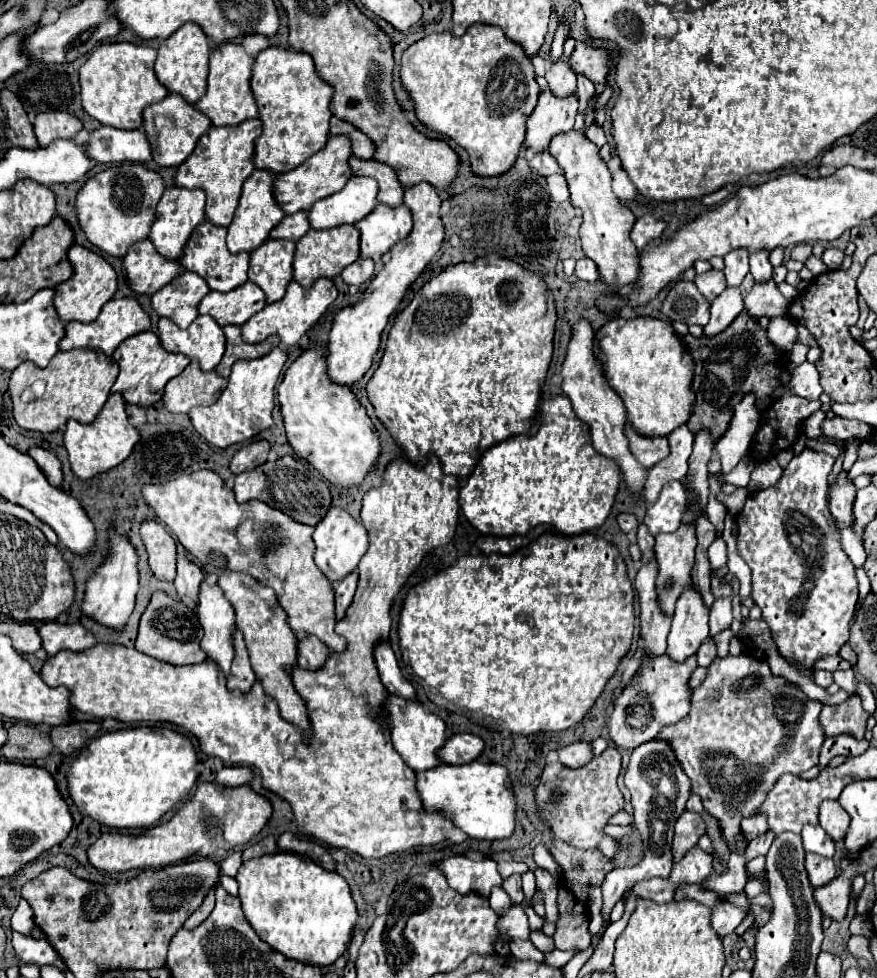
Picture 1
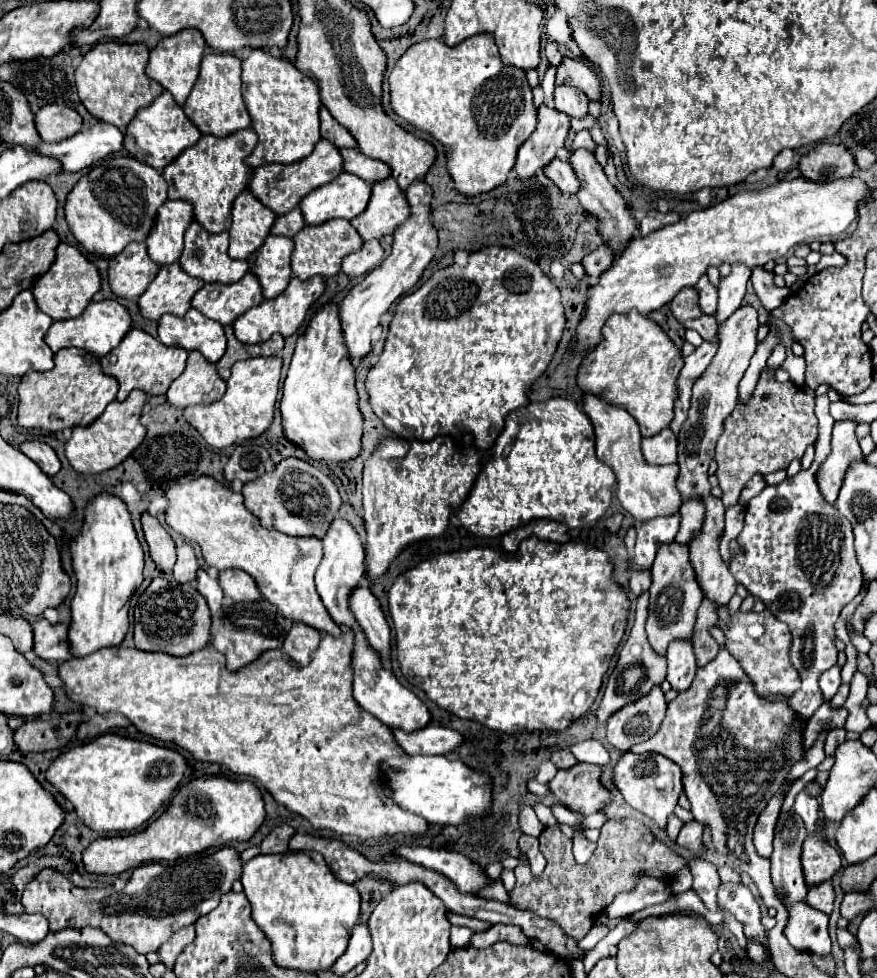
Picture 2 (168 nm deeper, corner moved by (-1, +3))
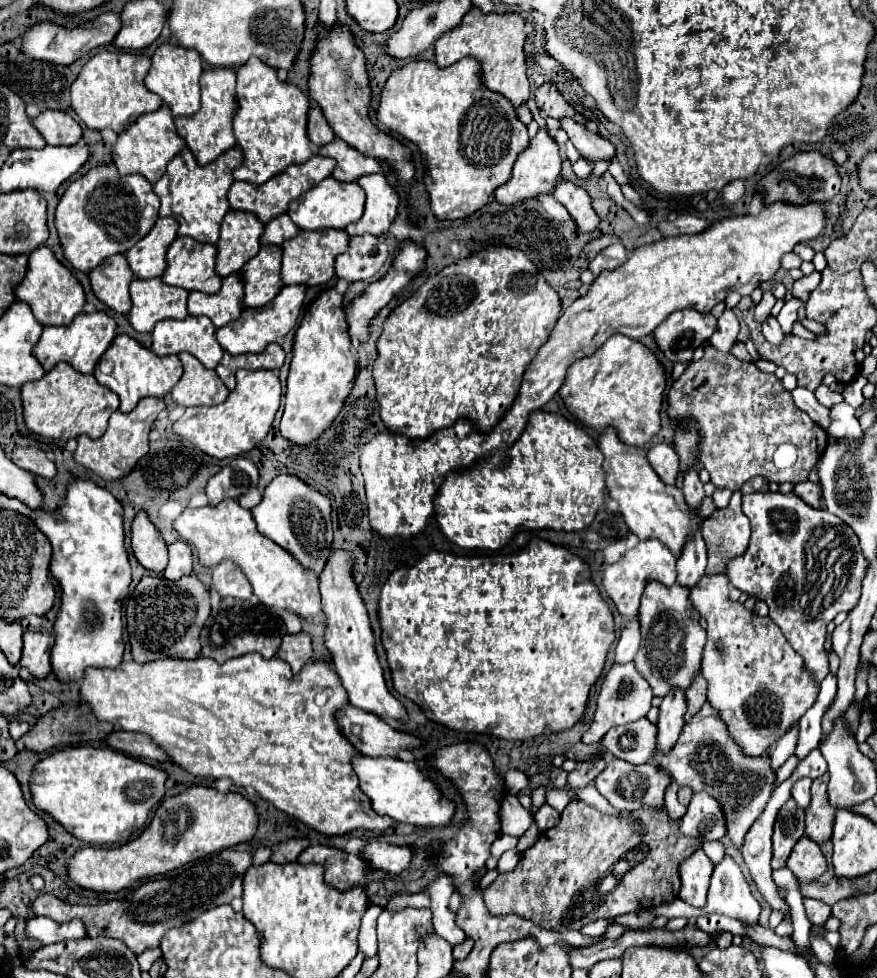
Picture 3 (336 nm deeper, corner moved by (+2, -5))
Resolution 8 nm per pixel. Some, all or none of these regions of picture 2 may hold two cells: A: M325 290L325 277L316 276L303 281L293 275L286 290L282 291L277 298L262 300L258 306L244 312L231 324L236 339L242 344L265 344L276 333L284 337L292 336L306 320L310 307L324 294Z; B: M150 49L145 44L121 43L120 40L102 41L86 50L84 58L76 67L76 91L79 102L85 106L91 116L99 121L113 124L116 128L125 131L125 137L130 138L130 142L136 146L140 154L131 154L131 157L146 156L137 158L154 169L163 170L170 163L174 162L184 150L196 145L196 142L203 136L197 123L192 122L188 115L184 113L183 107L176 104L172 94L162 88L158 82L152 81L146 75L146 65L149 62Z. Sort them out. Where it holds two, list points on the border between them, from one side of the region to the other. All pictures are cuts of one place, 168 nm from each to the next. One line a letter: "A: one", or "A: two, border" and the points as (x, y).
A: one
B: two, border (164, 91), (148, 105), (142, 107), (123, 129)

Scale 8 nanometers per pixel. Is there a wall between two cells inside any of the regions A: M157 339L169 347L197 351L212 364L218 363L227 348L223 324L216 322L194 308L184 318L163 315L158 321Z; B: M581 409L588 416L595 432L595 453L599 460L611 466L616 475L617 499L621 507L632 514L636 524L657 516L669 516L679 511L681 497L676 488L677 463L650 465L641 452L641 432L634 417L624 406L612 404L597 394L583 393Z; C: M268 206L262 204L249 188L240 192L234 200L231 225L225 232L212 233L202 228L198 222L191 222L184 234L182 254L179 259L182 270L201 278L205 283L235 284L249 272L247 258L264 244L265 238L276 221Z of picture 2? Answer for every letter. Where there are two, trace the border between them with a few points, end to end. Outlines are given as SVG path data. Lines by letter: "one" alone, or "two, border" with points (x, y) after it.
A: one
B: one
C: two, border (227, 230), (227, 253), (234, 258), (246, 260)

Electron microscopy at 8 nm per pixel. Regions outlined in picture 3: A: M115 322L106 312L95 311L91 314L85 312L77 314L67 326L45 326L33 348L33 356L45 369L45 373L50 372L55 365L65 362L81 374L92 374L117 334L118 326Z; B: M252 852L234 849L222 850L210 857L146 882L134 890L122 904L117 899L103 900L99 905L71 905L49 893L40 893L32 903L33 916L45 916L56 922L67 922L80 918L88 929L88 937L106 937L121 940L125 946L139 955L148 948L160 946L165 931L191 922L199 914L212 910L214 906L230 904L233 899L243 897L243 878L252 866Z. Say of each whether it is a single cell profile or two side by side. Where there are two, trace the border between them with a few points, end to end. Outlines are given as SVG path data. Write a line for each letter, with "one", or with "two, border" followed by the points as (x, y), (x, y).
A: one
B: one

